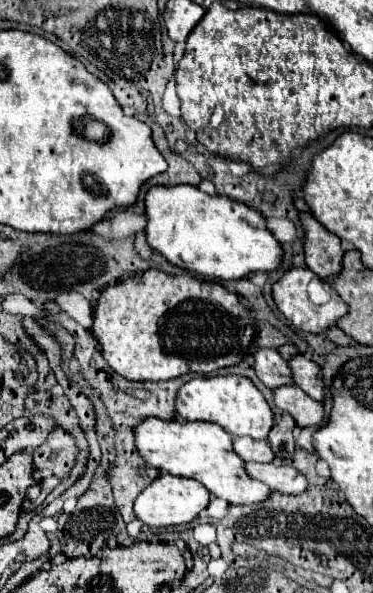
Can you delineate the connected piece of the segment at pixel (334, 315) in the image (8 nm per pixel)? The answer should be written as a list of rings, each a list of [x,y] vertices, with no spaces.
[[[293,267],[291,271],[287,271],[287,273],[273,285],[273,299],[275,299],[277,307],[279,307],[279,311],[281,311],[297,329],[303,329],[303,331],[307,331],[307,333],[321,335],[321,333],[325,333],[327,329],[335,327],[337,321],[339,321],[341,317],[345,317],[349,309],[347,309],[347,303],[345,303],[333,289],[329,291],[329,301],[327,301],[327,303],[321,303],[321,305],[311,303],[309,297],[307,297],[307,285],[309,285],[309,281],[311,281],[313,277],[315,277],[315,275],[313,275],[311,269],[297,269],[297,267]]]

